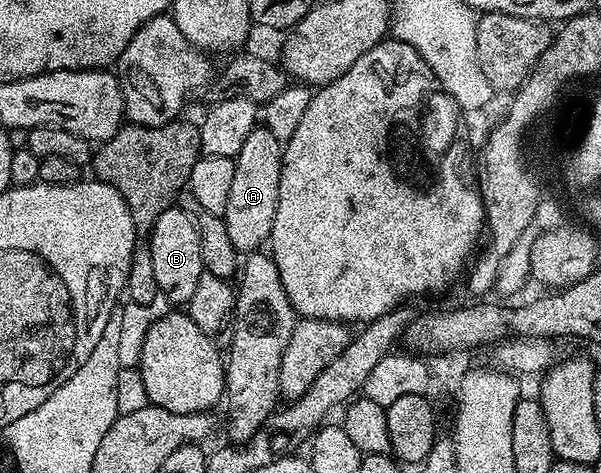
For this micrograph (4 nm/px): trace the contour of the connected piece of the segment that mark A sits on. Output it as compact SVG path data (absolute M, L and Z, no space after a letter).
M257 126L248 137L242 150L235 156L234 182L230 185L230 198L226 198L224 221L230 233L230 242L234 242L236 251L251 254L263 249L269 243L274 214L278 210L278 186L282 174L282 141L274 138L270 130Z

